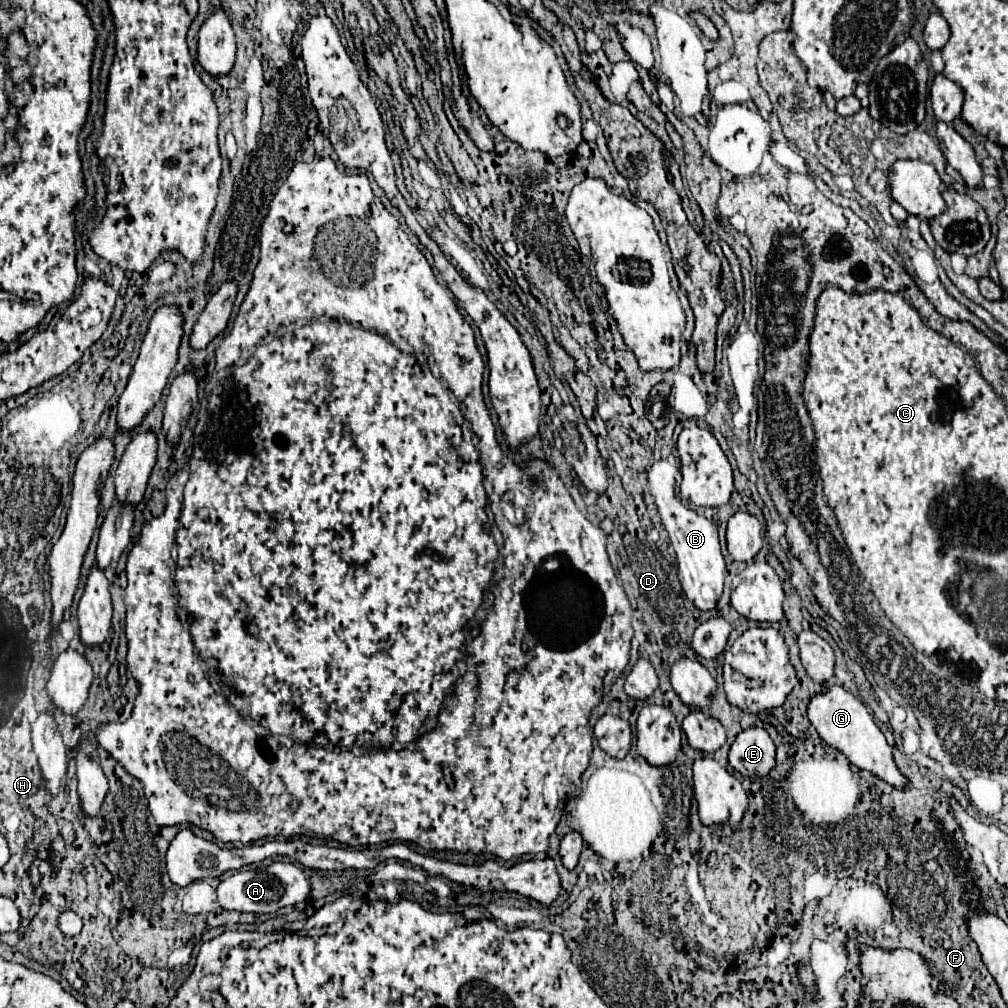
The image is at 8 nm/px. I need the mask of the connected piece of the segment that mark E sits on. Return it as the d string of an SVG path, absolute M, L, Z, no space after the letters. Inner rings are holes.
M765 728L741 730L731 744L729 764L745 778L767 776L775 766L775 744Z

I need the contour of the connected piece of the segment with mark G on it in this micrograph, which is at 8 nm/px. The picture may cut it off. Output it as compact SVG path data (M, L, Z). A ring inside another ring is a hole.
M829 686L827 690L815 694L807 706L807 714L819 736L831 746L843 752L849 762L853 762L861 770L869 770L889 782L895 788L903 788L907 784L907 778L899 772L899 768L893 762L891 748L883 736L883 732L877 728L873 714L869 708L851 692L847 692L843 686Z

